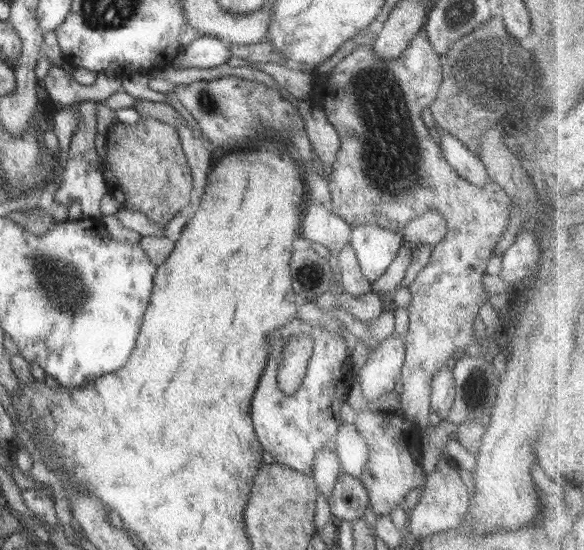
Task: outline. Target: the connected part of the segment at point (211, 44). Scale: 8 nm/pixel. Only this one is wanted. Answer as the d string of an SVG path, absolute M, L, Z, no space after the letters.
M199 35L192 40L184 51L173 60L173 67L198 67L198 69L210 69L226 63L231 57L231 51L218 38L212 35Z

